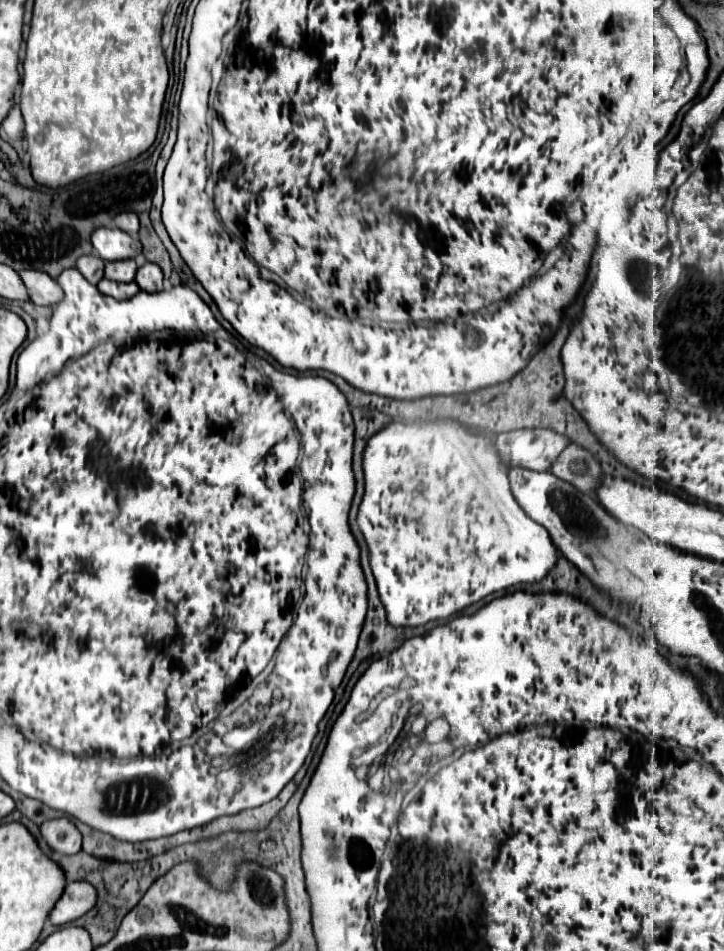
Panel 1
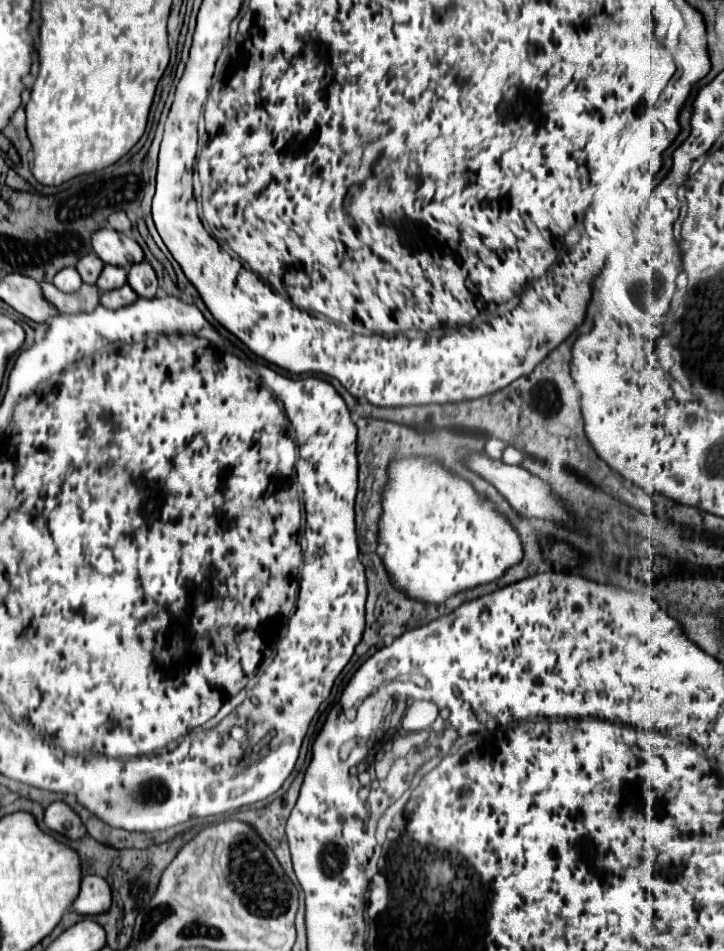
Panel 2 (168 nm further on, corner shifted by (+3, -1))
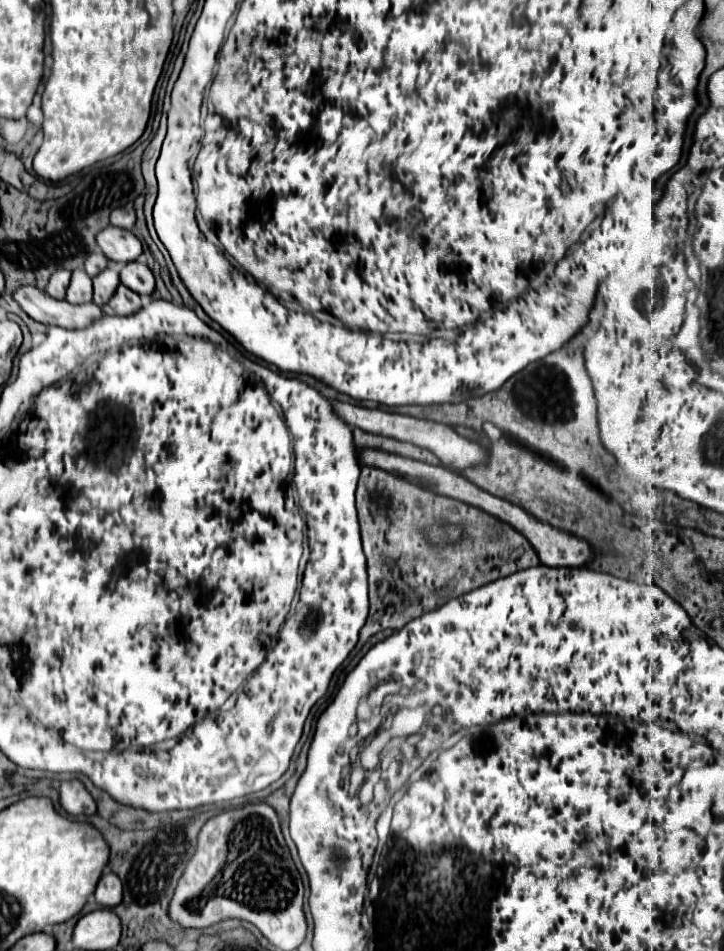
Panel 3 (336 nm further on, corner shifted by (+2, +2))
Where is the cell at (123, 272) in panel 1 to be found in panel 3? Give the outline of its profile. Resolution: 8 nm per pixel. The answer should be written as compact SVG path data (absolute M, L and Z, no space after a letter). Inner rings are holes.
M107 267L103 273L99 273L93 279L93 301L97 305L103 305L111 299L115 289L119 287L119 271L115 267Z

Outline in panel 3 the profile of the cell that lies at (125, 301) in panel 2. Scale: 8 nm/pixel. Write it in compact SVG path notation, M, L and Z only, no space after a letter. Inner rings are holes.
M119 285L115 295L109 299L107 305L101 305L101 309L107 315L131 315L141 309L141 297L129 287Z

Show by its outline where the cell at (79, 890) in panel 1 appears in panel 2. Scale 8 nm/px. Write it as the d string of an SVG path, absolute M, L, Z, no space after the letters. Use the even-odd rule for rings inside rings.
M84 876L78 900L74 902L78 914L102 914L110 908L110 886L100 876Z

